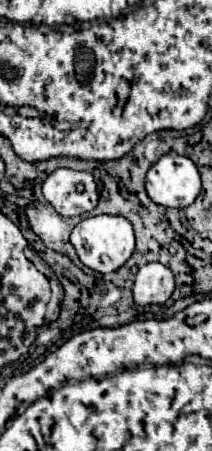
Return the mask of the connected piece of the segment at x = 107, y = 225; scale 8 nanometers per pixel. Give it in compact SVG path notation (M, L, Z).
M90 216L80 220L72 234L70 234L70 242L78 252L78 258L82 260L84 266L92 268L94 272L114 272L120 266L124 266L128 262L128 258L134 252L134 230L132 224L124 218L124 216Z

